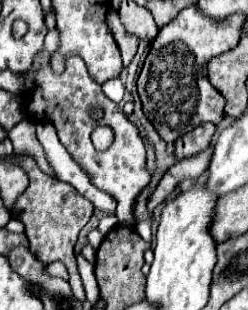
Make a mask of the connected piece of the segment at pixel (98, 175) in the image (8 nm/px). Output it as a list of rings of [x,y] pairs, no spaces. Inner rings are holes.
[[[70,56],[65,58],[65,71],[61,75],[56,75],[53,73],[51,68],[51,63],[46,64],[46,74],[45,68],[39,72],[39,74],[34,75],[34,85],[31,91],[32,97],[30,98],[30,93],[24,94],[24,105],[26,110],[37,120],[49,120],[55,128],[57,128],[57,136],[61,140],[61,144],[67,148],[67,152],[73,156],[73,160],[89,174],[91,182],[107,192],[109,196],[113,196],[117,200],[117,210],[115,210],[115,216],[119,218],[119,224],[131,224],[135,226],[137,224],[137,218],[135,218],[135,202],[137,202],[137,196],[143,192],[143,188],[151,182],[151,174],[145,170],[145,144],[143,140],[139,138],[137,134],[137,128],[135,124],[131,124],[127,120],[127,116],[117,108],[117,104],[113,100],[109,100],[103,92],[101,92],[101,86],[95,84],[95,80],[91,80],[89,72],[87,72],[87,66],[83,64],[83,60],[78,56]],[[93,110],[103,110],[103,118],[101,120],[95,120],[91,118],[91,112]],[[97,124],[107,124],[113,128],[115,132],[115,142],[113,146],[109,146],[107,152],[97,152],[91,144],[91,130],[97,126]]]

